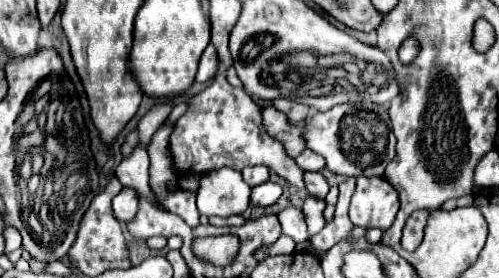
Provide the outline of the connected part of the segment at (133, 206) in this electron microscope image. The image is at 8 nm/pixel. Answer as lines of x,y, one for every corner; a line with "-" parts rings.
123,187
115,197
113,197
113,213
119,221
131,223
139,211
139,195
131,187

